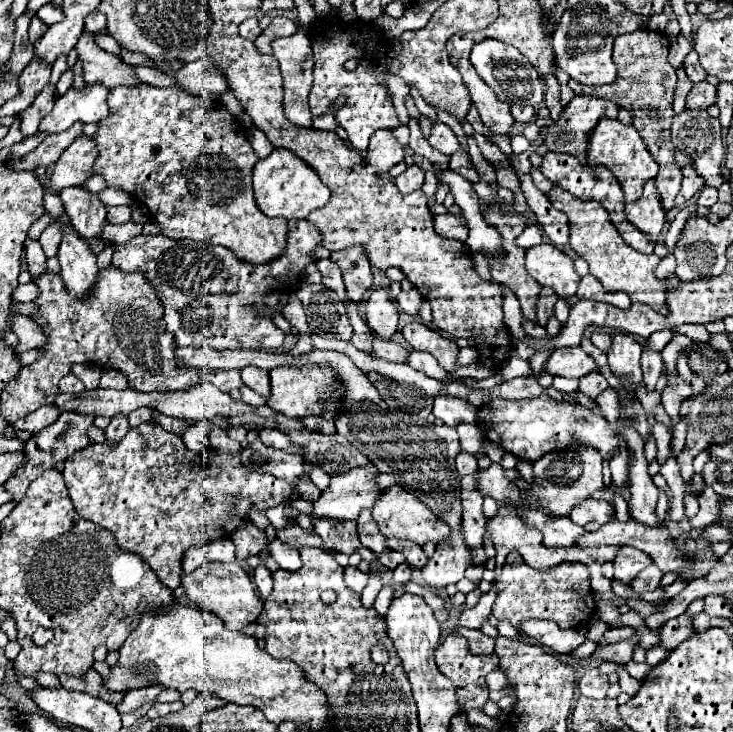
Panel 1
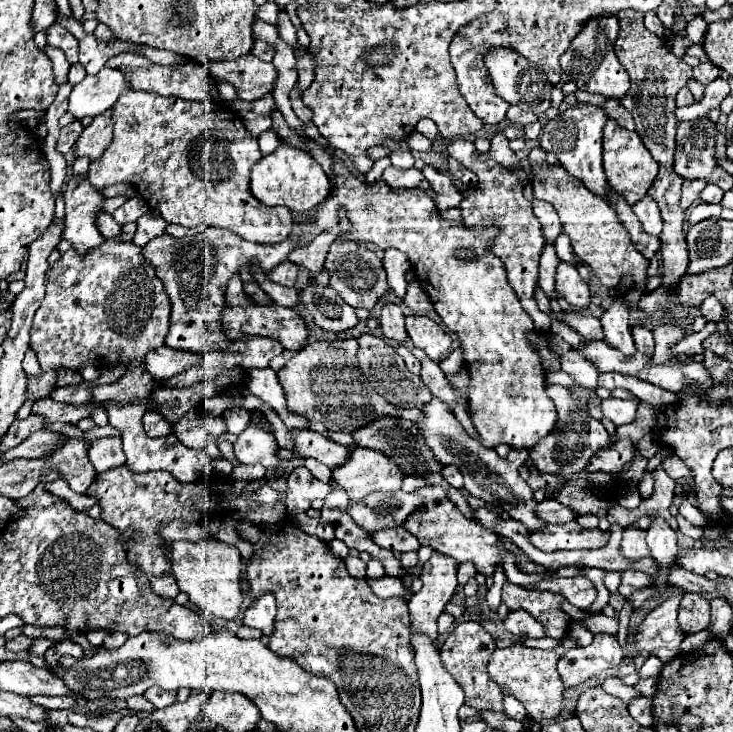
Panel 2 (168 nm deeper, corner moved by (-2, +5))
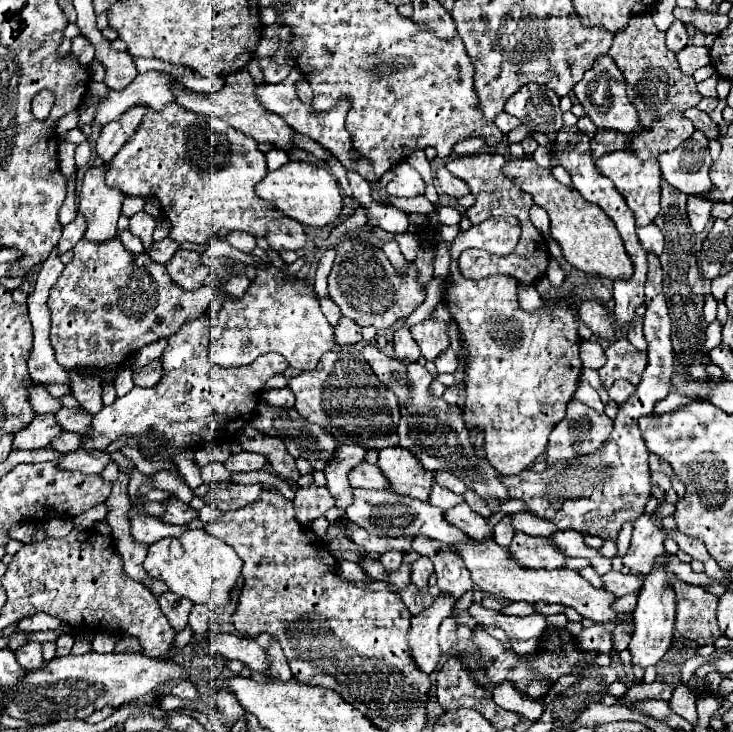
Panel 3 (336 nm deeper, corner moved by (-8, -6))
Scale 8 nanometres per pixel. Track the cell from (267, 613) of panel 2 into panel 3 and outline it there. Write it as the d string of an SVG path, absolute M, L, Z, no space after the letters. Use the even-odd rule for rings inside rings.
M276 638L270 640L270 644L266 648L266 654L268 654L268 660L270 660L270 670L268 670L266 676L276 676L280 680L292 678L292 672L290 672L288 664L286 664L284 652L282 652L282 648L280 648L280 644L278 644Z

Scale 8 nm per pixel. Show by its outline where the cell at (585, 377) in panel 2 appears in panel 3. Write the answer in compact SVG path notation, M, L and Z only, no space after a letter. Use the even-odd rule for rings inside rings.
M626 338L610 342L608 362L598 370L604 390L608 390L612 382L620 378L638 384L646 368L646 362L646 352L636 352L636 348L632 348L632 344L628 344Z

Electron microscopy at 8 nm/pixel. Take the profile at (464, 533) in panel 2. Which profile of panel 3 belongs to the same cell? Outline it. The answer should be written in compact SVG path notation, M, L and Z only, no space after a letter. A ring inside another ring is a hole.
M468 540L468 542L460 542L454 544L456 554L464 560L466 568L472 574L472 582L476 584L478 590L494 594L498 598L516 602L516 600L524 600L530 604L536 602L550 602L550 604L564 604L574 608L578 614L582 614L584 618L590 618L594 622L606 622L606 620L614 620L618 624L626 622L628 616L626 614L614 614L610 604L614 600L614 596L606 590L596 590L588 580L584 580L578 572L568 570L568 568L560 568L560 570L534 570L534 568L524 568L520 566L510 550L506 546L496 544L494 540Z

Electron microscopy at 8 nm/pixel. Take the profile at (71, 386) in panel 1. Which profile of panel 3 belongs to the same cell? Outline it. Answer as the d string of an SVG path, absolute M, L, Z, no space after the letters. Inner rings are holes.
M60 408L56 412L56 422L66 432L92 432L92 414L88 414L84 408Z

